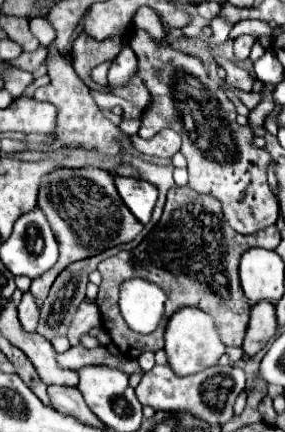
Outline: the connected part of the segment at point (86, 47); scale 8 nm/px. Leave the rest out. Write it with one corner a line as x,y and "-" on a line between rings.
77,36
73,40
71,46
71,66
77,72
77,76
87,84
87,86
95,86
95,82
91,80
91,70
95,66
99,66
101,62
113,60
121,48
125,46
125,40
103,40
101,44
97,44
97,40
89,40
89,36

